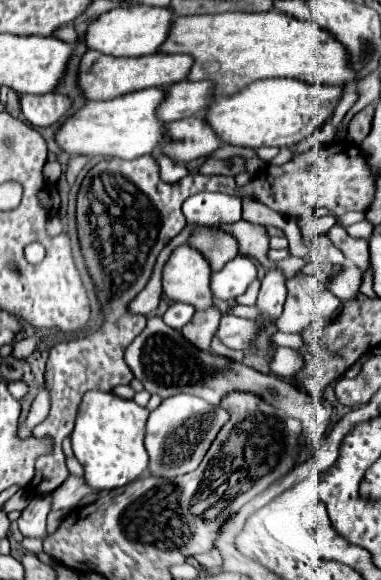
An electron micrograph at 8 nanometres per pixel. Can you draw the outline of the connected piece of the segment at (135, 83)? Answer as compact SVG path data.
M89 50L79 68L79 86L87 100L111 100L135 90L151 88L151 86L171 86L181 80L187 80L189 68L193 66L193 58L189 54L151 54L151 56L125 56L125 58L115 58L101 54L97 50Z

